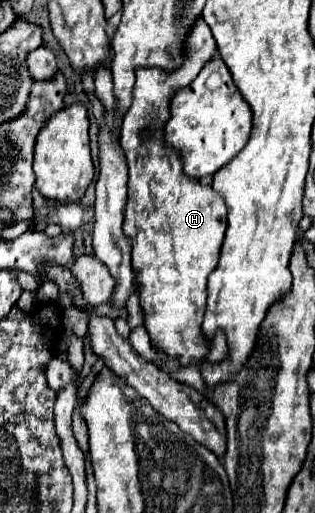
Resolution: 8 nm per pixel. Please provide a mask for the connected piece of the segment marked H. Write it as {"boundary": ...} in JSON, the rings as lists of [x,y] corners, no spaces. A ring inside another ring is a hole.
{"boundary":[[[199,19],[187,37],[187,61],[181,69],[173,73],[155,67],[137,69],[133,105],[125,113],[121,125],[121,145],[129,167],[129,199],[123,231],[131,237],[133,245],[133,269],[141,291],[145,329],[153,345],[167,355],[177,355],[185,367],[191,359],[197,363],[203,357],[207,361],[219,361],[227,355],[223,337],[215,337],[207,343],[201,333],[207,277],[219,261],[219,249],[227,227],[227,207],[209,185],[183,173],[179,155],[163,145],[163,125],[169,119],[169,101],[173,93],[189,85],[215,51],[217,43],[211,29]],[[143,129],[147,129],[151,137],[147,135],[147,139],[141,139],[139,131]]]}

